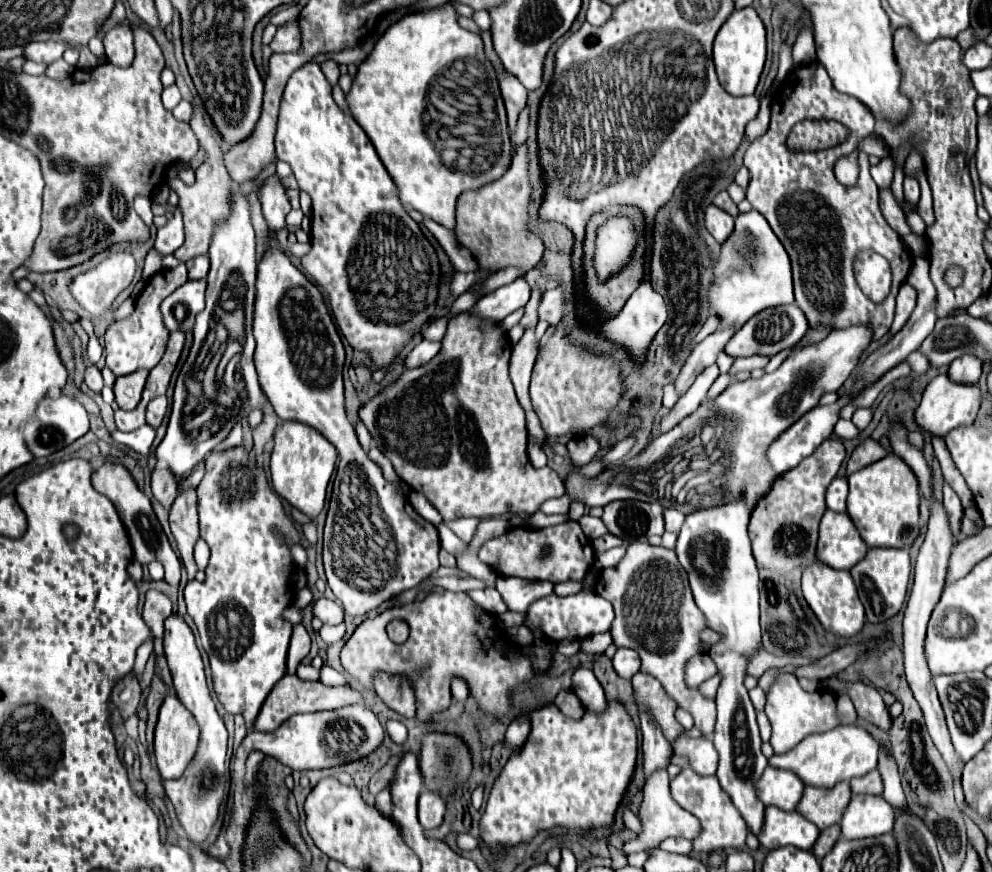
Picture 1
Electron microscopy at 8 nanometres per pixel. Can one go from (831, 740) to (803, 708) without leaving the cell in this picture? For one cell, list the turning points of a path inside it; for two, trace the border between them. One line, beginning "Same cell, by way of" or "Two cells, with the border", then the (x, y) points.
Two cells, with the border (775, 754), (790, 752), (807, 736), (814, 735), (814, 733), (827, 732), (827, 730), (832, 730), (840, 724)

